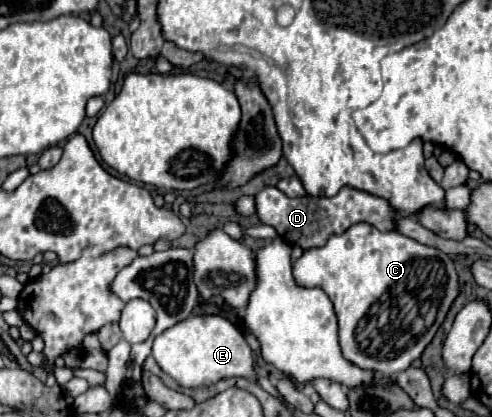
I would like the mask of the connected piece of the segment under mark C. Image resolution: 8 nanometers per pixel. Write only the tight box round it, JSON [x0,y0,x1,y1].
[293,224,459,374]

